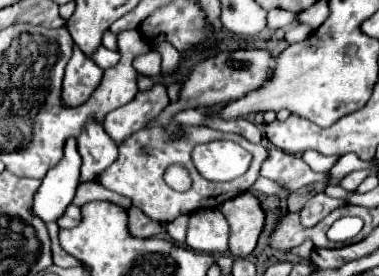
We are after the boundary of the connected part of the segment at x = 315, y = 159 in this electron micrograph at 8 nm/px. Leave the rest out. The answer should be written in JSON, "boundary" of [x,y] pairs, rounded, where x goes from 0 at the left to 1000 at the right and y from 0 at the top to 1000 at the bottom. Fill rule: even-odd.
{"boundary":[[[826,540],[805,547],[805,554],[794,562],[794,576],[799,576],[826,620],[836,620],[836,627],[868,620],[868,612],[884,598],[884,583],[889,583],[884,562],[879,562],[879,569],[863,569],[863,562],[847,562],[842,547],[826,547]]]}

